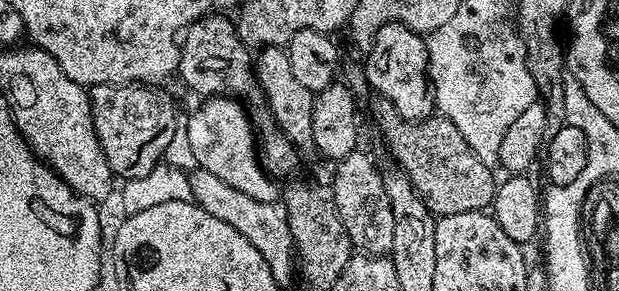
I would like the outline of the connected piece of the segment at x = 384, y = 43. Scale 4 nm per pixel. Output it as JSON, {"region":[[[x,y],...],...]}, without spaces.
{"region":[[[391,22],[376,31],[366,57],[369,87],[377,90],[383,101],[394,104],[401,118],[407,122],[423,122],[433,117],[434,99],[428,80],[428,44],[421,35],[400,22]]]}

